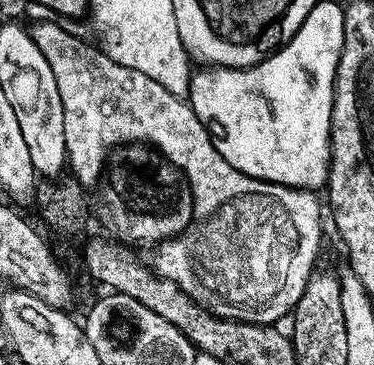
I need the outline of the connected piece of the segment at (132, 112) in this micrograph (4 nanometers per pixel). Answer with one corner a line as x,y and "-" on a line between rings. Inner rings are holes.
38,22
35,26
29,27
29,32
36,48
40,48
40,52
44,52
44,60
48,60
48,68
52,68
52,76
56,76
56,88
60,88
60,104
64,104
64,144
66,145
68,170
73,177
78,179
78,183
83,188
90,188
94,181
95,185
103,177
110,151
115,146
124,146
128,142
145,142
153,146
171,164
180,168
182,175
188,180
188,184
194,193
194,221
183,234
178,234
175,238
168,239
167,242
157,243
156,249
153,251
155,254
152,269
161,278
175,282
193,302
198,302
205,310
209,310
218,318
230,318
234,322
256,322
259,324
281,323
281,318
285,314
287,317
298,305
300,296
310,279
310,271
315,269
317,263
314,261
318,258
318,245
322,242
322,210
324,214
323,203
322,206
318,203
319,195
309,190
297,190
291,186
281,186
275,182
265,182
232,168
232,164
228,164
228,160
224,160
224,156
220,156
220,152
214,146
214,141
210,138
210,133
206,131
204,124
200,124
200,120
193,108
190,107
189,101
177,98
175,94
168,92
168,88
164,88
164,84
160,84
156,80
152,80
152,76
144,76
144,72
136,72
132,68
124,68
124,64
116,64
116,60
108,57
97,45
89,46
84,39
69,34
64,27
57,26
54,22

